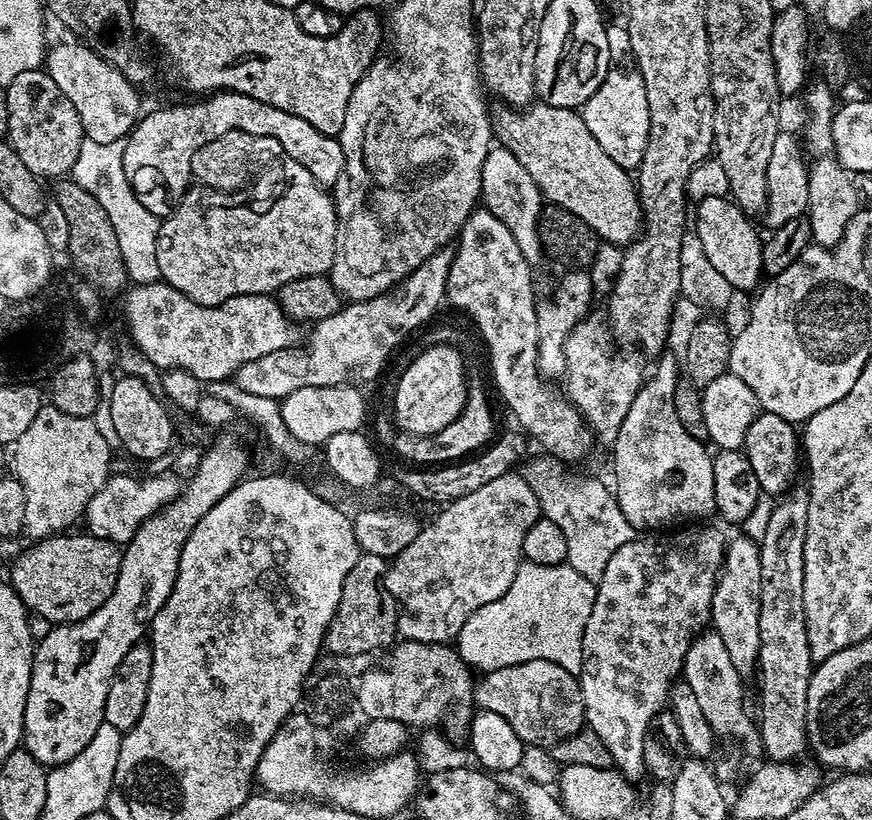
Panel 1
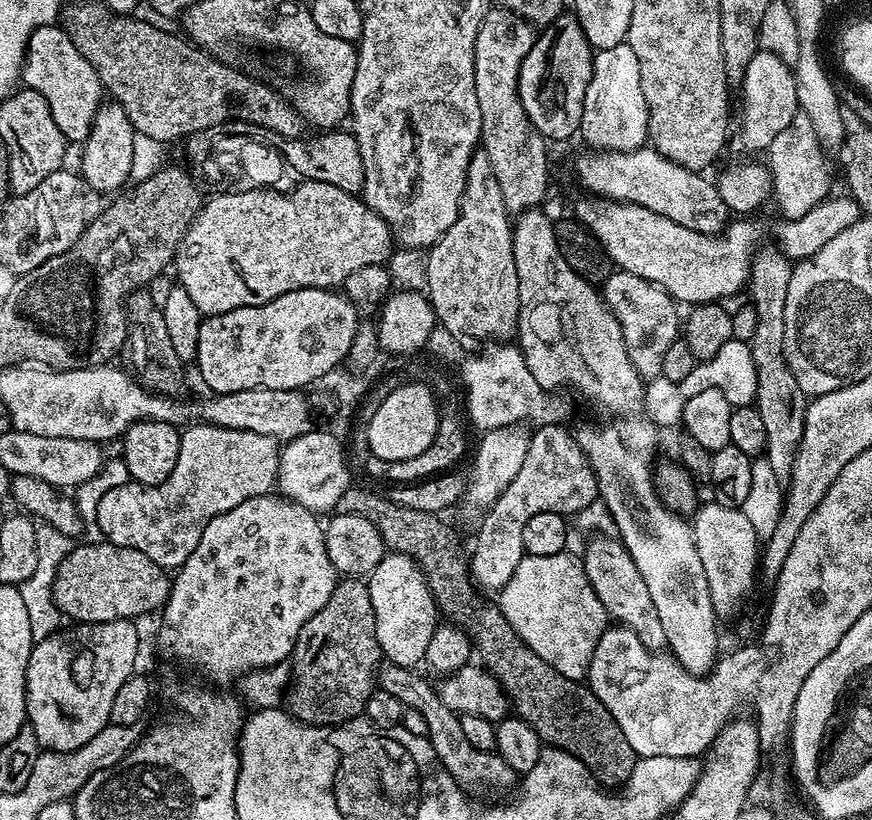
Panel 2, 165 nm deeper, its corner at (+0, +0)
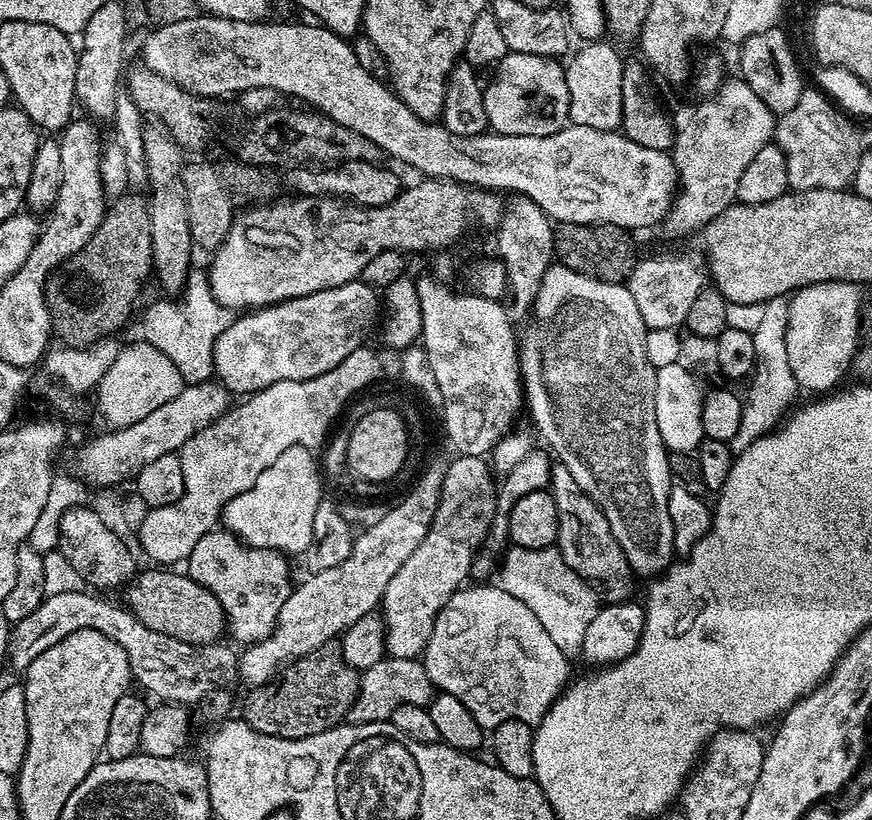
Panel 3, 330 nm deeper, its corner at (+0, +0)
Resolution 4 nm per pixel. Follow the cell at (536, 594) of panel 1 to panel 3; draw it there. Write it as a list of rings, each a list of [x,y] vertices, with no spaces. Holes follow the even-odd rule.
[[[512,546],[503,553],[503,556],[504,565],[501,568],[499,565],[498,568],[499,587],[514,594],[518,602],[526,602],[526,606],[534,610],[538,622],[546,626],[546,634],[550,634],[550,639],[557,644],[558,650],[562,650],[564,656],[579,657],[582,638],[586,638],[590,621],[602,607],[596,588],[570,568],[555,547],[530,550]]]

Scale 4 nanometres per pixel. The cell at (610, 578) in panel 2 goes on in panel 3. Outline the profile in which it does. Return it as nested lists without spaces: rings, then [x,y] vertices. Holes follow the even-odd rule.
[[[559,462],[553,465],[549,489],[558,506],[559,538],[556,546],[563,560],[583,580],[596,588],[605,603],[617,604],[631,599],[636,578],[601,508],[571,477],[570,470]]]

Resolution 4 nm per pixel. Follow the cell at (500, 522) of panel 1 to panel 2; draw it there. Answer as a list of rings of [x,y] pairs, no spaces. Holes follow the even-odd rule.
[[[389,551],[366,578],[370,606],[374,608],[374,630],[383,659],[389,665],[415,669],[430,646],[430,638],[438,626],[435,599],[421,572],[420,565],[409,556]]]

